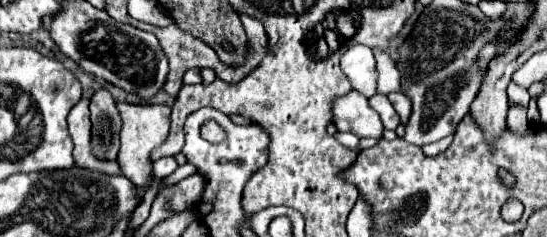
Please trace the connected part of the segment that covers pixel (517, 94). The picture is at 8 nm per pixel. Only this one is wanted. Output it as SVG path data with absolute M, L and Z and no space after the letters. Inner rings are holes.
M510 82L507 87L507 95L509 102L517 102L521 106L528 106L530 95L527 90Z

